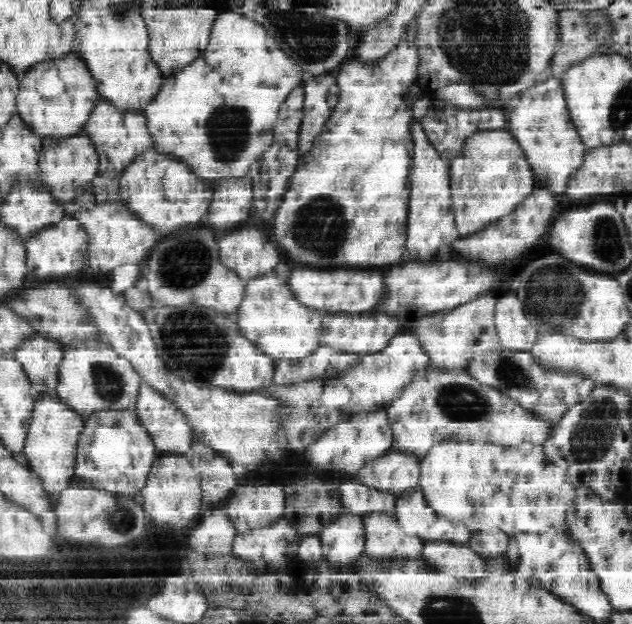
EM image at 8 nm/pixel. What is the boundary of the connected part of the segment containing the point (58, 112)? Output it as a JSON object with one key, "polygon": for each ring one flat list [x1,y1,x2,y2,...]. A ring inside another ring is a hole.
{"polygon":[[71,49,69,53,63,53,61,57,53,57,49,61,41,59,37,63,33,63,21,75,19,93,16,97,16,109,20,111,27,123,32,124,34,130,42,138,47,137,47,135,52,135,53,137,73,135,73,133,77,133,81,129,83,123,86,123,89,115,91,115,91,110,97,103,97,99,101,97,97,84,97,80,92,76,86,61,79,55,78,51],[53,63,57,66,57,71,59,71,59,79,65,81,65,89,58,97,47,99,39,93,37,81,41,79,43,71]]}

